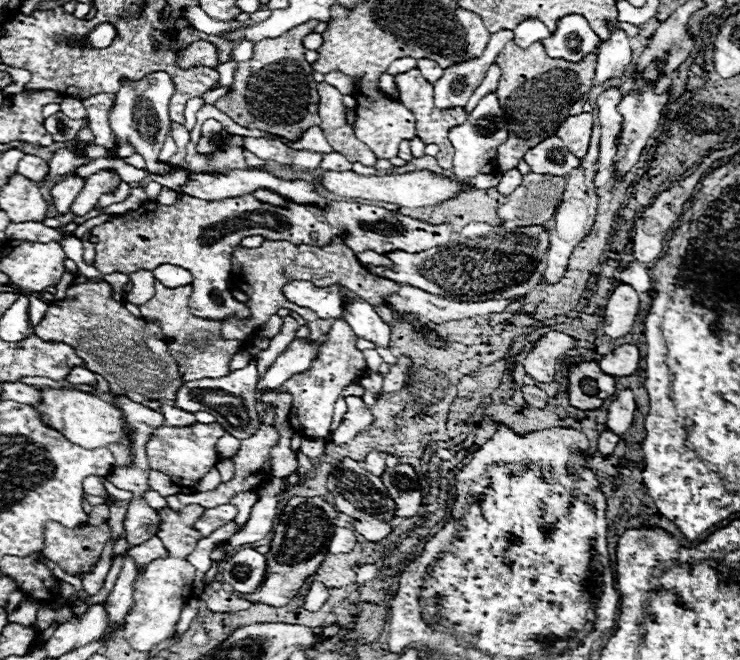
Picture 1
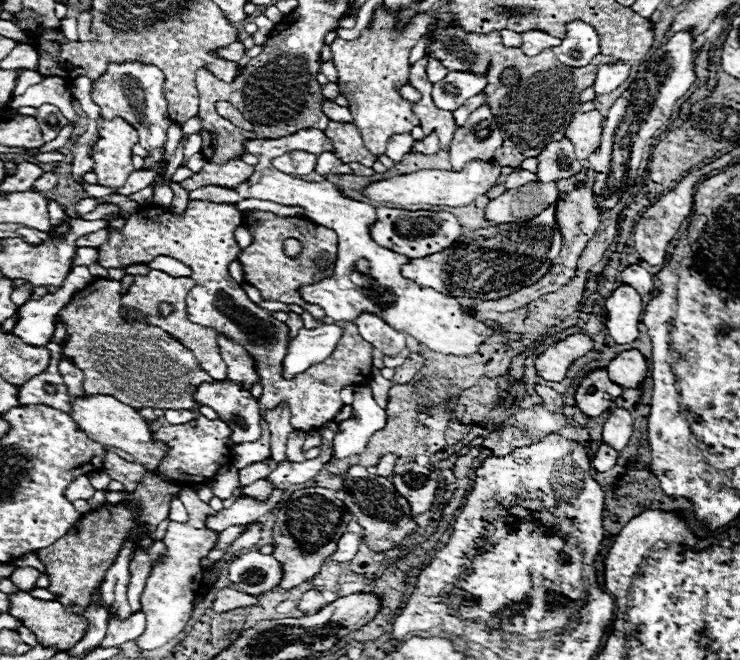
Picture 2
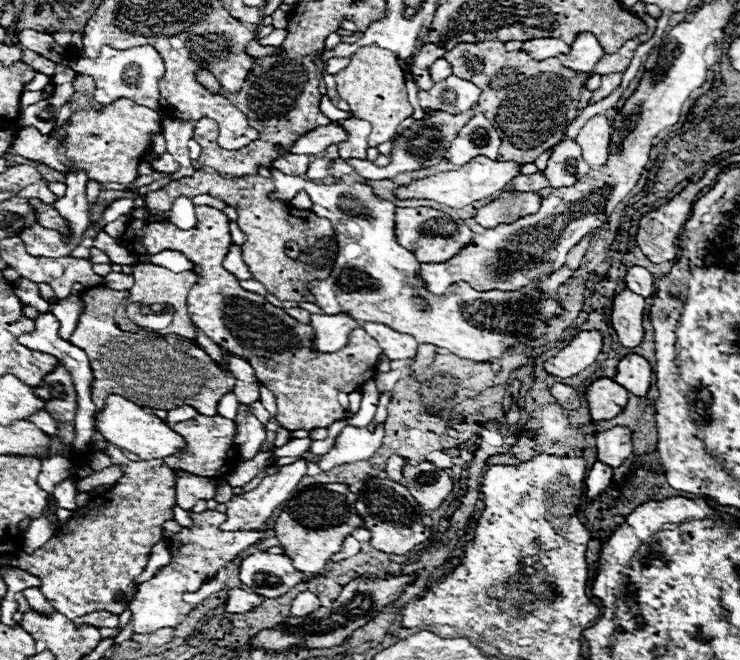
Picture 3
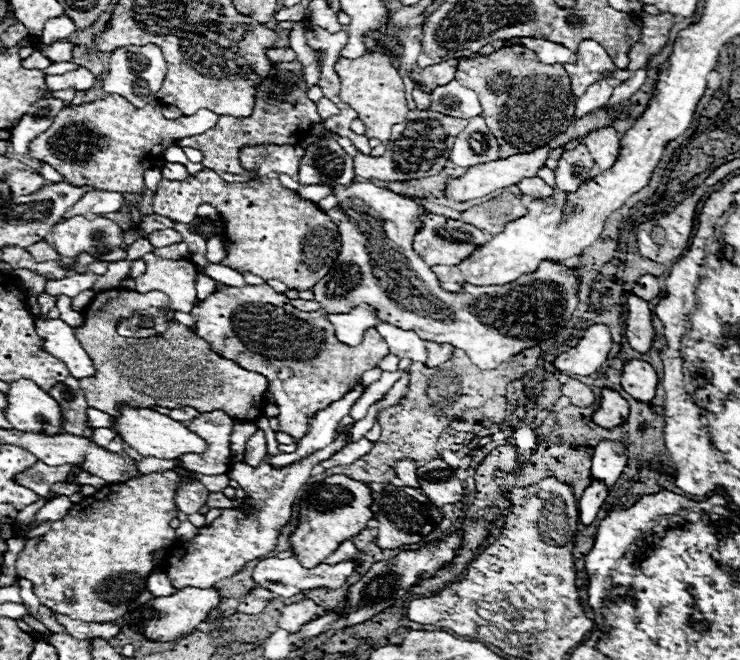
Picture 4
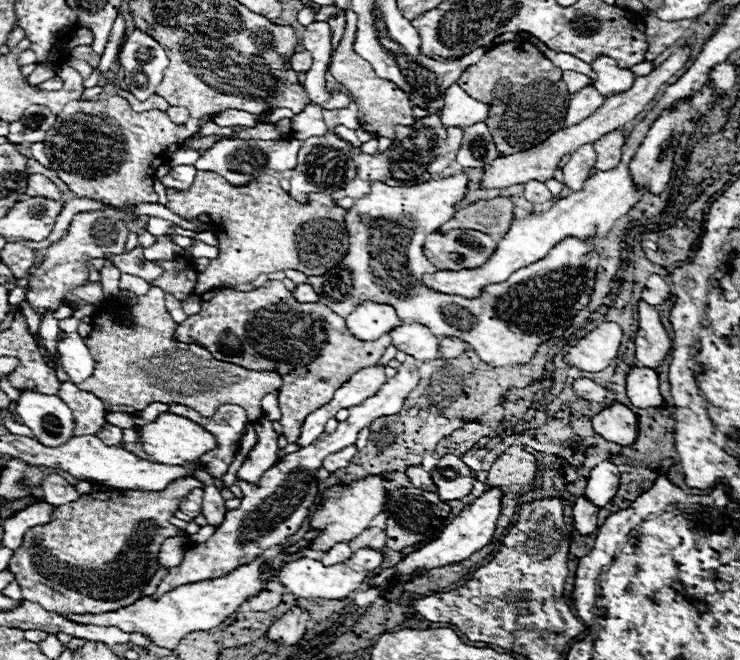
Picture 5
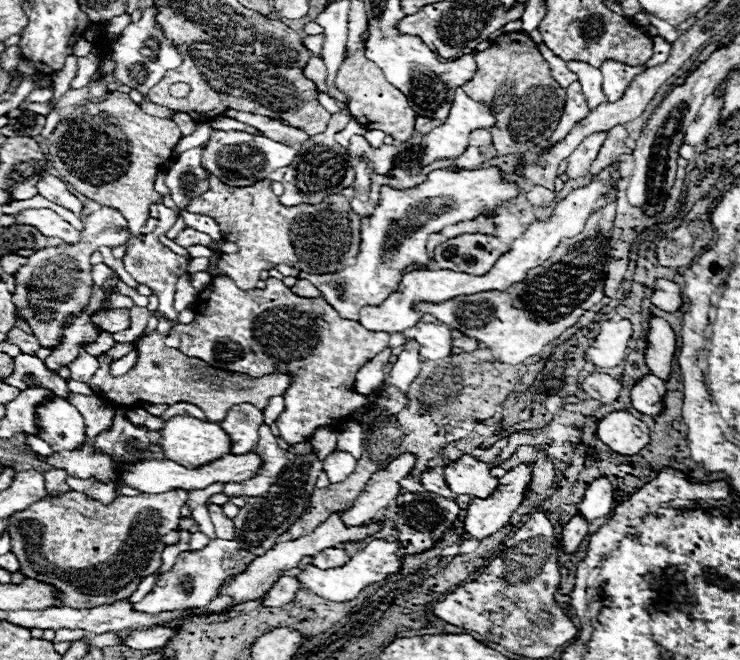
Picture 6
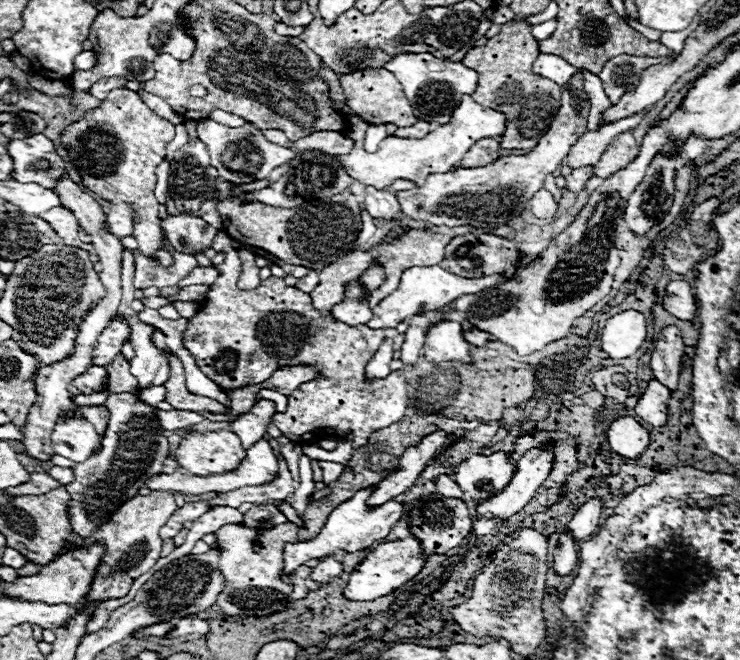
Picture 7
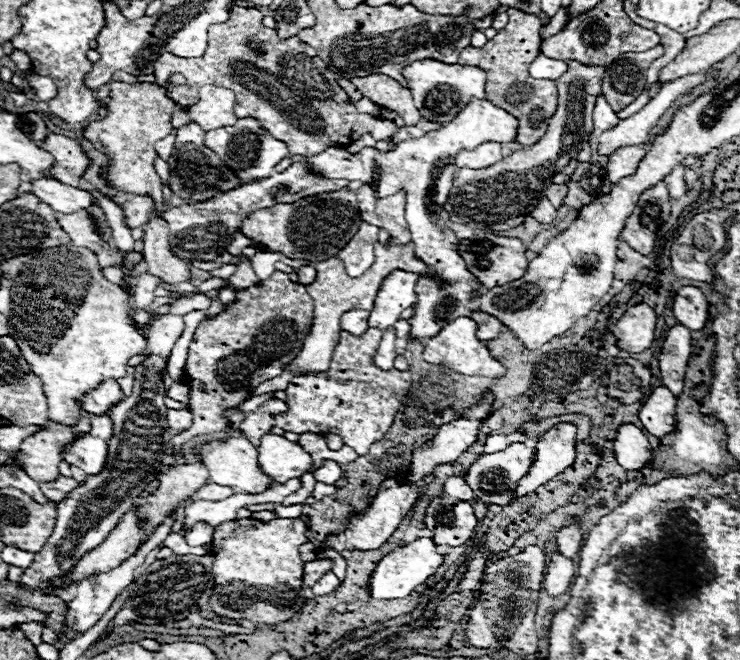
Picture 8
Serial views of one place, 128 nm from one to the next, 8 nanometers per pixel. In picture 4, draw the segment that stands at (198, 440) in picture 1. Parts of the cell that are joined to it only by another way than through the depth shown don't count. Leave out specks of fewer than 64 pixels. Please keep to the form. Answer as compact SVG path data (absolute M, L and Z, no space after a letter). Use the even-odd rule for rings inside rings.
M222 410L200 414L196 420L188 424L192 432L204 436L208 440L208 452L200 456L180 456L182 464L190 472L214 476L226 474L232 466L232 452L230 452L230 436L234 430L234 420Z

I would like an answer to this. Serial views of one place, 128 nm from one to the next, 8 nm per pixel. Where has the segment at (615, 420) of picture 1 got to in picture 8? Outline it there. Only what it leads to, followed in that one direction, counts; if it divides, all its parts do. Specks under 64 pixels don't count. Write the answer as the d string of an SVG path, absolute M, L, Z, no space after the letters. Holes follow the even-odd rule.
M566 526L556 534L556 548L562 556L568 556L570 560L574 560L580 546L582 546L582 534L578 526Z

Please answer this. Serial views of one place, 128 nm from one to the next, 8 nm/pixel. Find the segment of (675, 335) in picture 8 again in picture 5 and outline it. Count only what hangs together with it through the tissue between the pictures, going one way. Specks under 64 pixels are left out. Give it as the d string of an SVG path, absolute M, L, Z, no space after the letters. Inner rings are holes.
M638 302L640 330L636 334L636 358L642 366L658 368L672 350L672 338L660 322L658 312L646 302Z

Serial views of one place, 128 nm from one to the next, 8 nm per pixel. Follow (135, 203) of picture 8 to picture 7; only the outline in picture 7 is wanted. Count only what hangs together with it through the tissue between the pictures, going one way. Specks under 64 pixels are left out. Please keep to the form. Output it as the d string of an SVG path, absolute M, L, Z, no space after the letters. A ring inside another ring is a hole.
M126 202L120 204L112 204L108 208L108 224L110 224L110 232L114 232L116 236L124 238L132 234L132 226L134 226L134 218L132 218L134 208Z

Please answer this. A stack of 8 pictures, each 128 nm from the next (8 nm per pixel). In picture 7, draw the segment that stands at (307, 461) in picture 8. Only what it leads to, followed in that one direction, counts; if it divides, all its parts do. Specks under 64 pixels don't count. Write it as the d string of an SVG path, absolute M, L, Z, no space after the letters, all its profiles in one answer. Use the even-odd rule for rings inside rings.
M260 438L252 448L246 450L246 460L240 464L236 472L226 472L224 476L184 476L184 474L158 474L152 476L146 486L150 490L174 490L174 492L186 492L186 494L202 494L202 492L230 492L242 486L260 486L276 480L278 476L278 458L266 438Z

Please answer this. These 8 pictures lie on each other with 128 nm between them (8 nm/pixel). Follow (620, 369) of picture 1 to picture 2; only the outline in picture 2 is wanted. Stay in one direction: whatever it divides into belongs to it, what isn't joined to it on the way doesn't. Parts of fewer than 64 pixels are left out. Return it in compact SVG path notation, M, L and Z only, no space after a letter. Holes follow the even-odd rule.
M626 350L626 352L620 352L608 364L606 370L608 370L608 376L622 388L640 388L646 378L648 366L646 366L646 358L638 350Z

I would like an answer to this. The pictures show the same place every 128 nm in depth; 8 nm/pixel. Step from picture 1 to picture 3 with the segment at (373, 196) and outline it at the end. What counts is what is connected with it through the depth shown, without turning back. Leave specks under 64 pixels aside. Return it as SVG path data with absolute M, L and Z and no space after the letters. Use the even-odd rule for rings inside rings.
M478 156L476 160L470 160L460 170L440 172L432 178L412 182L406 188L398 188L396 196L398 198L428 198L428 200L436 200L440 204L446 204L450 208L464 208L466 204L470 204L474 200L488 198L490 194L502 190L518 174L520 174L520 164L516 164L516 162L500 162L500 160L488 160L488 158Z

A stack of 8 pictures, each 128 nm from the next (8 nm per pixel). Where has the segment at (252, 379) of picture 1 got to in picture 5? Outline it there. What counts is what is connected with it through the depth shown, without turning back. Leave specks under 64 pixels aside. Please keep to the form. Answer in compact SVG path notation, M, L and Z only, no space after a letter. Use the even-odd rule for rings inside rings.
M260 418L258 422L254 422L254 430L258 436L256 446L252 448L246 462L238 470L238 480L244 480L248 484L258 484L262 474L282 458L278 448L278 434L272 430L272 422Z

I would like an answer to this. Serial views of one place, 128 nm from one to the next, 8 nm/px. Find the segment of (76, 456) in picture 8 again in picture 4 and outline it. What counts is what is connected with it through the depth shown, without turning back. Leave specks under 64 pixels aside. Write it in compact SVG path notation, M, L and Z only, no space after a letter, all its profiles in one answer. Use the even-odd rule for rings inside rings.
M26 378L10 382L10 392L6 398L6 418L16 430L46 436L56 436L64 432L60 404L42 388L38 388L36 382Z

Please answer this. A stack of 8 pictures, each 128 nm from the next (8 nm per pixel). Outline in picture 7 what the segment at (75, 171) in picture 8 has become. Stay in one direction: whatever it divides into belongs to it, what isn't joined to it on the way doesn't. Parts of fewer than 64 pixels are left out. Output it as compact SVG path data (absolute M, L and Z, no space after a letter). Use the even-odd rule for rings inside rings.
M44 134L10 140L6 148L14 160L14 180L40 182L46 188L54 188L66 174L66 162L58 156L56 144Z

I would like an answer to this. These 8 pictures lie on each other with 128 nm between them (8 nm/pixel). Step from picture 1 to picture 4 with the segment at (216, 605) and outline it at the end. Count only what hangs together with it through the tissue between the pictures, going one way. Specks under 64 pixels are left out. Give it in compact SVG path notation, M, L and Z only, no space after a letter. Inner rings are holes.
M254 588L254 590L248 592L246 600L238 604L236 610L244 612L244 614L258 614L268 606L268 602L272 598L274 598L274 592L268 592L266 588Z

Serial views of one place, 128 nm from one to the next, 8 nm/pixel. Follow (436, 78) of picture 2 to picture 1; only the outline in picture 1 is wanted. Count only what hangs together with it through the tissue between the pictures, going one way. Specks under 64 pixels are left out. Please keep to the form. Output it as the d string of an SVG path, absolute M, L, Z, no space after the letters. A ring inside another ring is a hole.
M420 58L420 60L418 60L418 68L420 68L422 76L424 76L430 84L434 84L434 82L442 76L442 72L444 72L434 60L428 60L428 58Z

